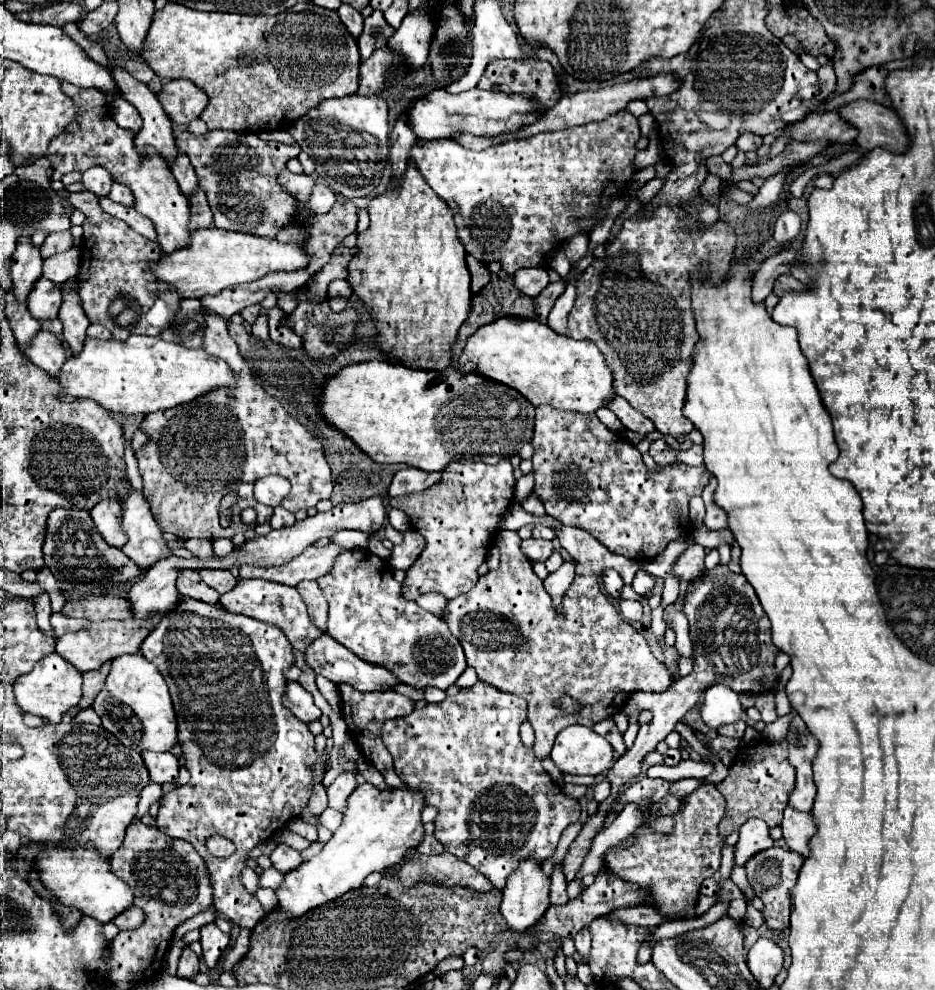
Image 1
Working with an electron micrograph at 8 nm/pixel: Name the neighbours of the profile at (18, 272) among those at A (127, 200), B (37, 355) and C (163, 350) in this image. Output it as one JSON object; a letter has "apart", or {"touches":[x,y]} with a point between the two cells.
{"A":"apart","B":"apart","C":"apart"}

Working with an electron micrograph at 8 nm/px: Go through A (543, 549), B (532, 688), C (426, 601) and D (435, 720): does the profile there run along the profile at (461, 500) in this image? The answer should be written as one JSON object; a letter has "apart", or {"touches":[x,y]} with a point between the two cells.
{"A":"apart","B":{"touches":[465,592]},"C":{"touches":[432,591]},"D":"apart"}

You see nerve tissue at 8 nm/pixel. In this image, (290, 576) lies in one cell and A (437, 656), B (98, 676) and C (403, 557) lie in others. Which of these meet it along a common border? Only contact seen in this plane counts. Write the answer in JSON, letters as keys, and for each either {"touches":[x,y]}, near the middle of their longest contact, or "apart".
{"A":{"touches":[332,566]},"B":"apart","C":"apart"}

